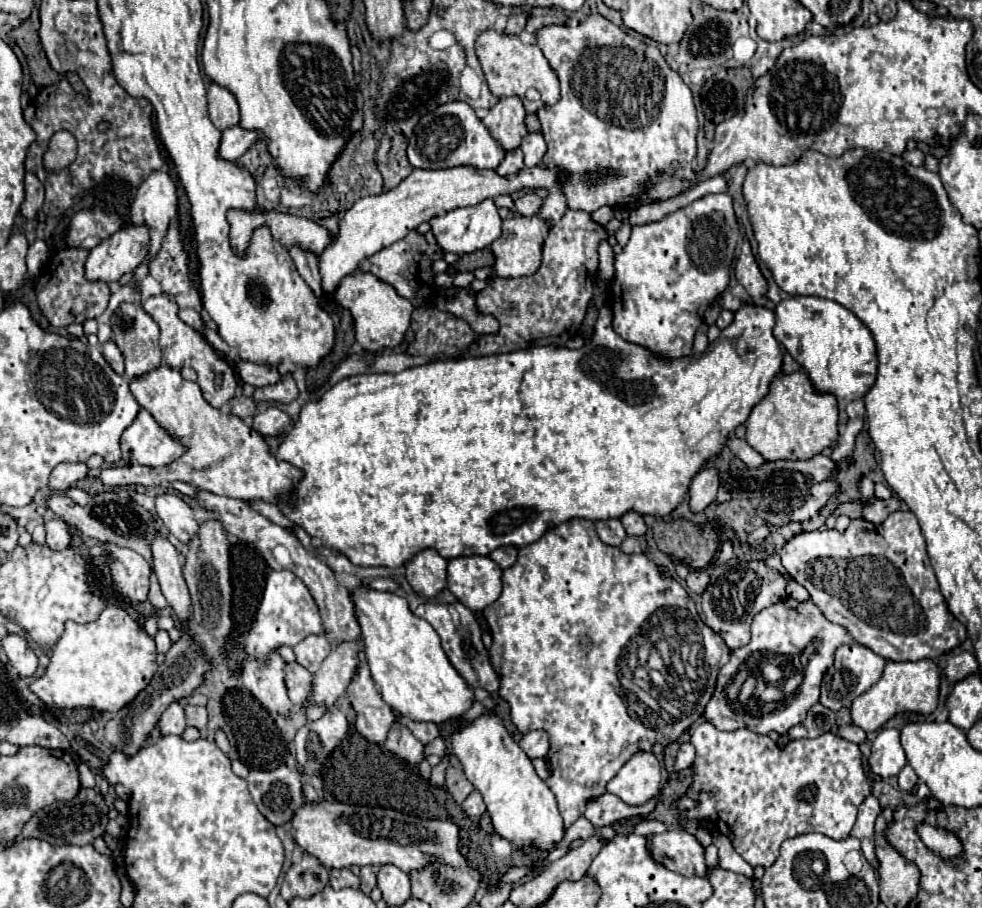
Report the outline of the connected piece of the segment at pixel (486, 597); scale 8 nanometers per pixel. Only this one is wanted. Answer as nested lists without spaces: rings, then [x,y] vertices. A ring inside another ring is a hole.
[[[460,556],[448,562],[448,590],[470,610],[484,610],[502,594],[502,568],[488,556]]]

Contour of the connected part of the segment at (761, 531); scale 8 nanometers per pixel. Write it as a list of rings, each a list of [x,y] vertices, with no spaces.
[[[761,524],[756,526],[750,534],[748,534],[748,538],[746,543],[749,546],[757,546],[761,544],[761,542],[768,536],[770,533],[769,527],[766,524]]]

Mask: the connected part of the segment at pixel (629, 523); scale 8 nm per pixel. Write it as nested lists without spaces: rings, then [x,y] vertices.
[[[626,512],[620,518],[620,522],[624,524],[624,528],[626,528],[626,532],[630,536],[642,536],[642,534],[646,534],[646,524],[644,524],[644,520],[642,520],[642,516],[638,512]]]

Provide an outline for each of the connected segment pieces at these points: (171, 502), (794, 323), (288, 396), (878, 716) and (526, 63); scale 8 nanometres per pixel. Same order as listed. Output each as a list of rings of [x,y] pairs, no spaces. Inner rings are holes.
[[[162,494],[156,496],[156,512],[164,526],[182,542],[186,544],[198,530],[198,522],[194,520],[192,508],[178,498],[176,494]]]
[[[792,296],[776,306],[774,338],[808,372],[818,394],[832,394],[838,400],[840,424],[846,424],[846,406],[862,398],[876,382],[878,358],[872,332],[842,304],[818,296]]]
[[[284,376],[282,382],[270,386],[268,390],[266,388],[258,388],[256,394],[254,394],[254,400],[262,402],[262,400],[276,400],[276,402],[290,402],[298,396],[298,388],[296,388],[296,382],[290,376]]]
[[[918,660],[918,662],[886,662],[882,678],[864,694],[860,694],[852,702],[852,722],[860,726],[864,732],[878,730],[886,720],[894,714],[902,712],[920,712],[930,714],[938,708],[940,696],[940,668],[934,660]]]
[[[484,30],[478,36],[476,42],[476,56],[482,64],[488,88],[494,96],[504,98],[504,96],[518,96],[522,98],[526,112],[536,112],[544,104],[554,104],[560,100],[560,88],[558,88],[558,78],[556,72],[548,66],[548,60],[544,58],[542,50],[536,44],[522,44],[516,34],[504,34],[496,30]],[[528,88],[536,88],[542,96],[538,102],[530,102],[524,98],[524,92]]]

